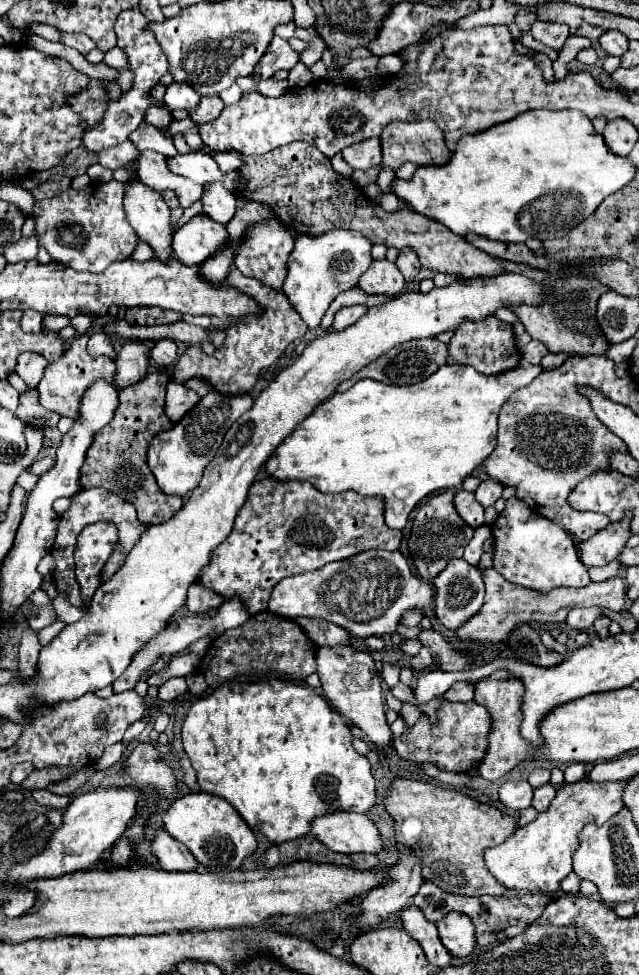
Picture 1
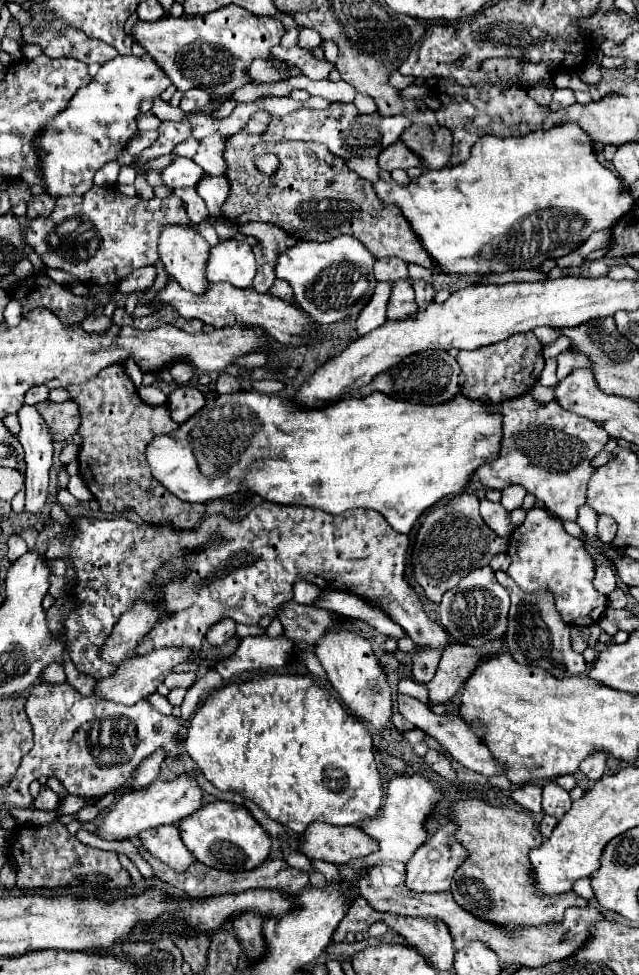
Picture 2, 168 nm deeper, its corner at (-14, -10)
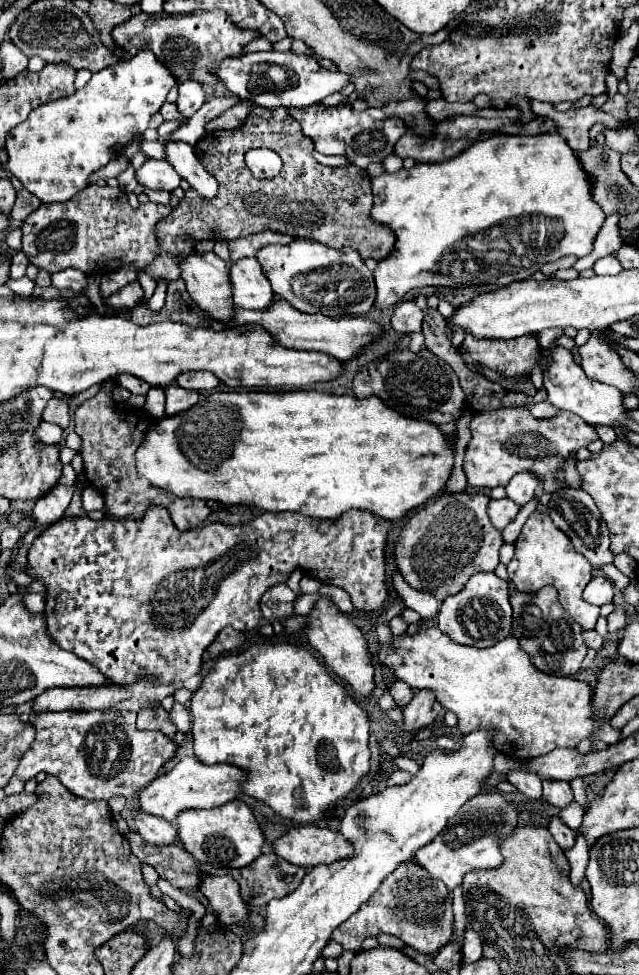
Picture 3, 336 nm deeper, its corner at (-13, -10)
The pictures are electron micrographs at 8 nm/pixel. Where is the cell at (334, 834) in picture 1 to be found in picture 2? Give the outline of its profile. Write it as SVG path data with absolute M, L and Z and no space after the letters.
M315 823L315 825L309 825L305 833L307 835L301 839L301 847L299 847L301 853L305 853L309 859L323 859L335 865L345 865L347 861L367 857L369 853L379 849L379 843L373 837L367 837L367 833L363 833L359 825L337 827L337 825L327 825L327 823Z

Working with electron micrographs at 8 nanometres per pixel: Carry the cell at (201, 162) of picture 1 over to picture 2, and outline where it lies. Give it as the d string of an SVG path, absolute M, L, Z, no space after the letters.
M177 157L169 167L163 169L163 183L167 187L195 187L203 179L205 171L187 157Z

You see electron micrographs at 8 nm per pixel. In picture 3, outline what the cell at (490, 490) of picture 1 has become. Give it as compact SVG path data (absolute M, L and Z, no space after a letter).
M516 473L506 485L506 493L514 503L524 505L534 497L536 485L538 485L538 479L532 473Z

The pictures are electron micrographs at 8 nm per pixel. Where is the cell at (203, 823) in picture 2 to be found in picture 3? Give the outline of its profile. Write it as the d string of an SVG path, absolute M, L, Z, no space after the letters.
M234 799L214 809L186 809L178 815L178 835L184 849L202 863L212 867L244 867L262 855L264 833L256 821L252 809L242 801Z

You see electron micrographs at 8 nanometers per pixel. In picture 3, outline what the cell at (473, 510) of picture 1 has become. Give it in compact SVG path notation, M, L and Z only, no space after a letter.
M498 499L498 501L490 501L488 505L488 515L490 515L490 521L496 529L504 529L510 521L514 521L514 517L518 515L520 511L520 505L514 503L514 501L508 501L506 499Z

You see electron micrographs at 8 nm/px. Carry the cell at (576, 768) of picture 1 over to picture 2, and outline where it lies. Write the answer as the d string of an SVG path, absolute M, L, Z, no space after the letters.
M593 753L589 755L581 765L579 765L579 771L589 779L589 781L599 781L603 777L603 771L605 771L605 761L607 757L603 753Z

